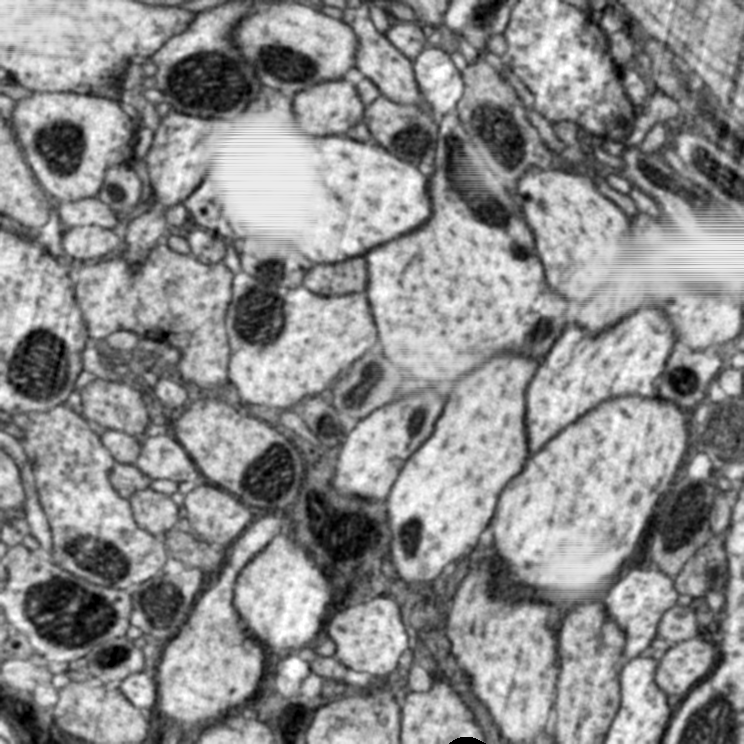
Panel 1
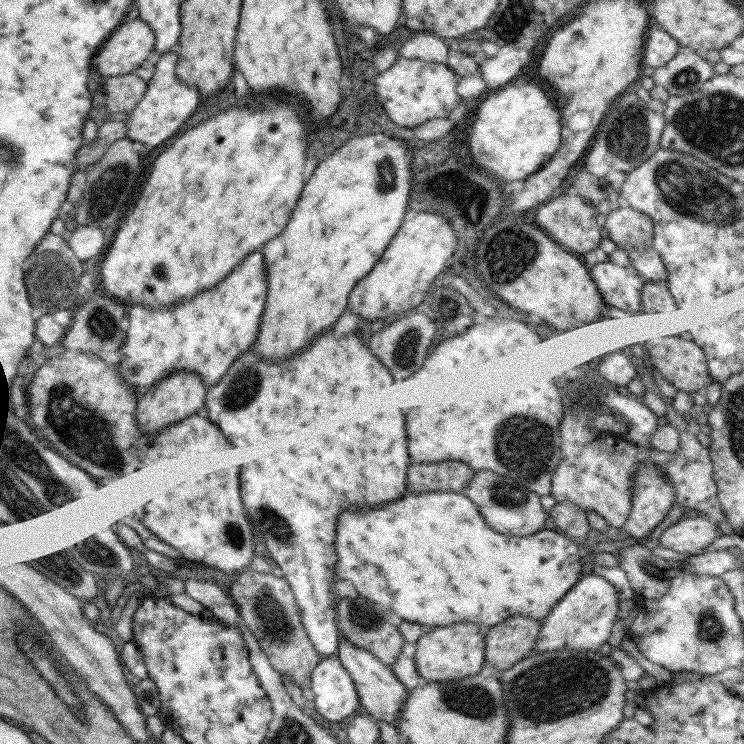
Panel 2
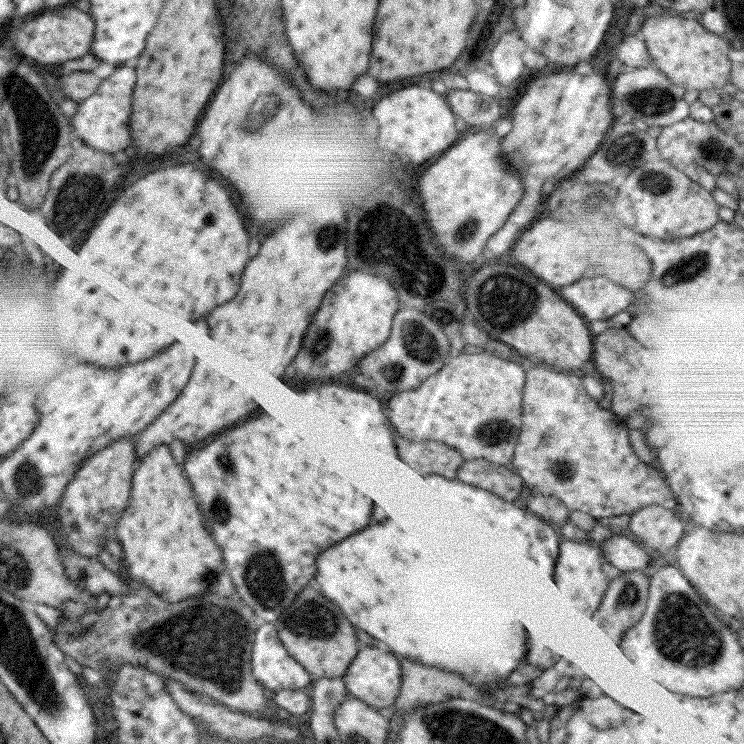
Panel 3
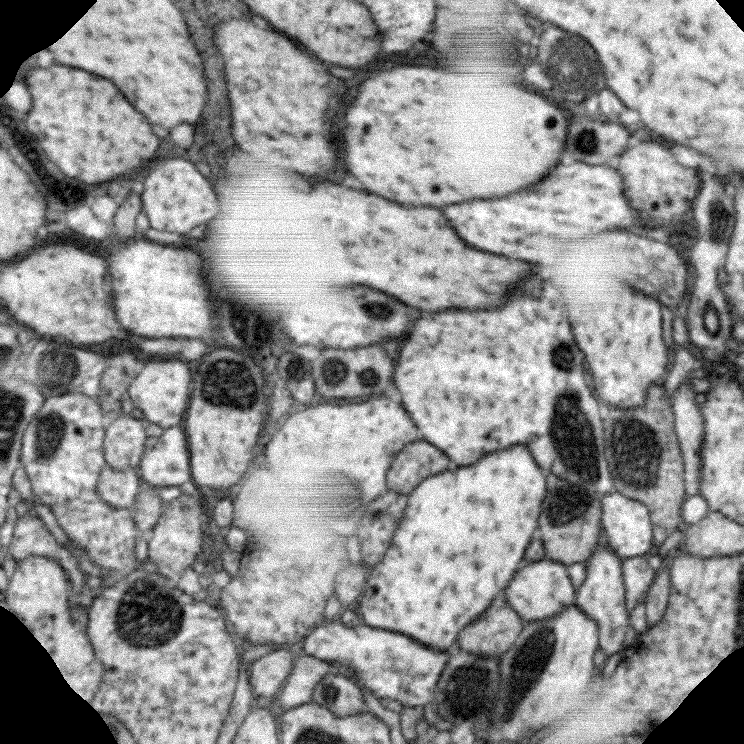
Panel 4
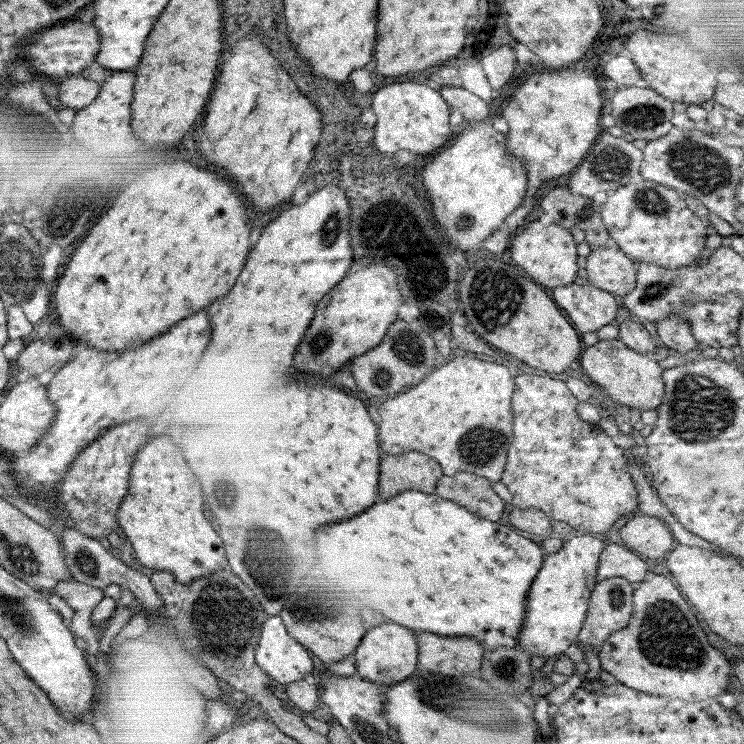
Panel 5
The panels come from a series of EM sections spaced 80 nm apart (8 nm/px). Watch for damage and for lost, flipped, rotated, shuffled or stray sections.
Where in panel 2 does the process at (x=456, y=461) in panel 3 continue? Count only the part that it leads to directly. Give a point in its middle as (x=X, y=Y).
(x=450, y=477)

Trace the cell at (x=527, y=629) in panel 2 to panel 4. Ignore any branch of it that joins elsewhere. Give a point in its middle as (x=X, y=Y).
(x=493, y=635)

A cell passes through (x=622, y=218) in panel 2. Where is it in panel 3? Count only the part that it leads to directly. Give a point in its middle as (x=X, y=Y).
(x=624, y=264)

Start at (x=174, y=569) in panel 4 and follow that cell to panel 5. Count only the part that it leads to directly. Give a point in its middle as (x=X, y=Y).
(x=631, y=381)

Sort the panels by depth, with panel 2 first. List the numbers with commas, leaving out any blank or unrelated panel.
2, 1, 4, 5, 3

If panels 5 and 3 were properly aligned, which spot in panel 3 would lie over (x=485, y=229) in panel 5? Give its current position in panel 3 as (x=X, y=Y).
(x=487, y=227)

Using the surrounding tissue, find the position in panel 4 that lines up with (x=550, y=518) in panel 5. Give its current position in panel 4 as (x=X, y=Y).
(x=332, y=599)

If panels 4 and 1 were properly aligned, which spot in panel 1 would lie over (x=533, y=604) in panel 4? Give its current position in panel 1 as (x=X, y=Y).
(x=313, y=96)

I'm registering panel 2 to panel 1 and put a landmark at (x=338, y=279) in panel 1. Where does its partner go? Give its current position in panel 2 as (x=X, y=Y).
(x=444, y=478)

